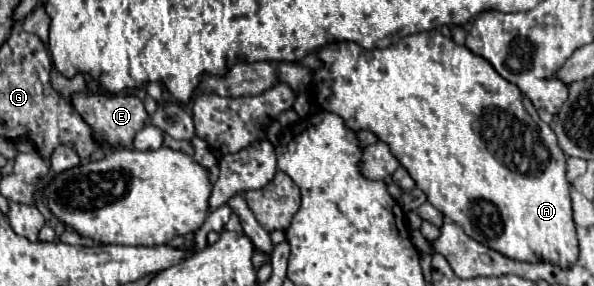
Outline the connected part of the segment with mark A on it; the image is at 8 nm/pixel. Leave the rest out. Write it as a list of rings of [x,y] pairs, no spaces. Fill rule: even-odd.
[[[424,31],[424,33],[408,35],[386,49],[372,49],[372,51],[366,51],[360,45],[348,43],[348,41],[332,43],[332,45],[322,47],[318,51],[318,57],[324,61],[324,69],[314,71],[316,103],[322,109],[340,115],[350,129],[354,129],[354,131],[368,129],[368,131],[376,133],[380,141],[388,143],[392,153],[398,157],[400,165],[406,167],[408,173],[412,175],[412,179],[416,181],[416,187],[420,187],[426,193],[428,203],[432,203],[438,211],[442,211],[446,217],[450,217],[454,223],[458,223],[464,229],[464,233],[468,233],[468,237],[472,237],[472,239],[480,241],[482,245],[488,245],[490,249],[496,249],[498,253],[504,253],[506,257],[512,257],[516,261],[552,261],[554,265],[564,265],[564,269],[568,269],[568,265],[572,265],[572,261],[576,261],[576,253],[578,253],[576,225],[572,219],[570,183],[566,179],[566,155],[558,147],[554,131],[544,121],[534,119],[526,111],[526,107],[522,103],[520,89],[516,85],[508,83],[506,79],[502,79],[486,59],[470,53],[466,47],[456,45],[450,37],[444,37],[440,31]]]

